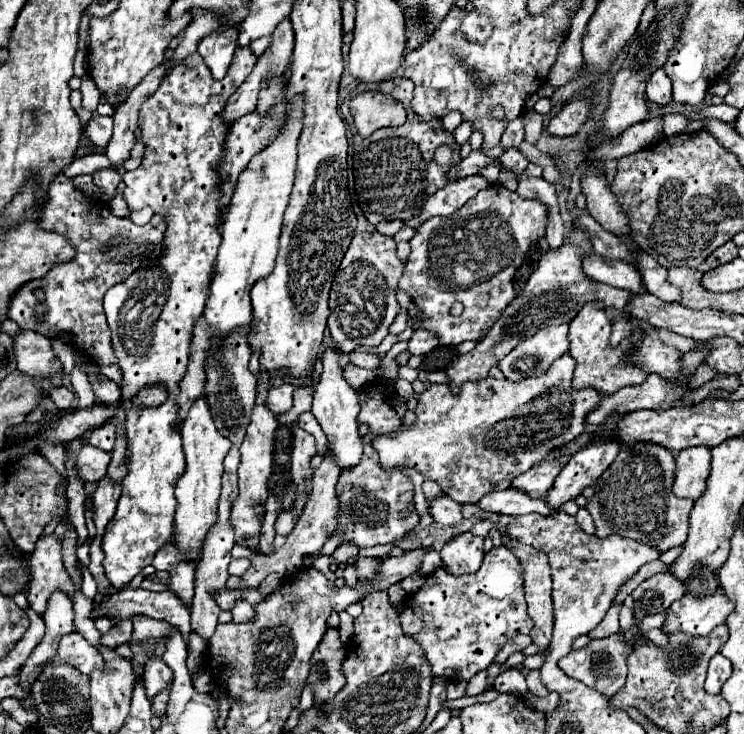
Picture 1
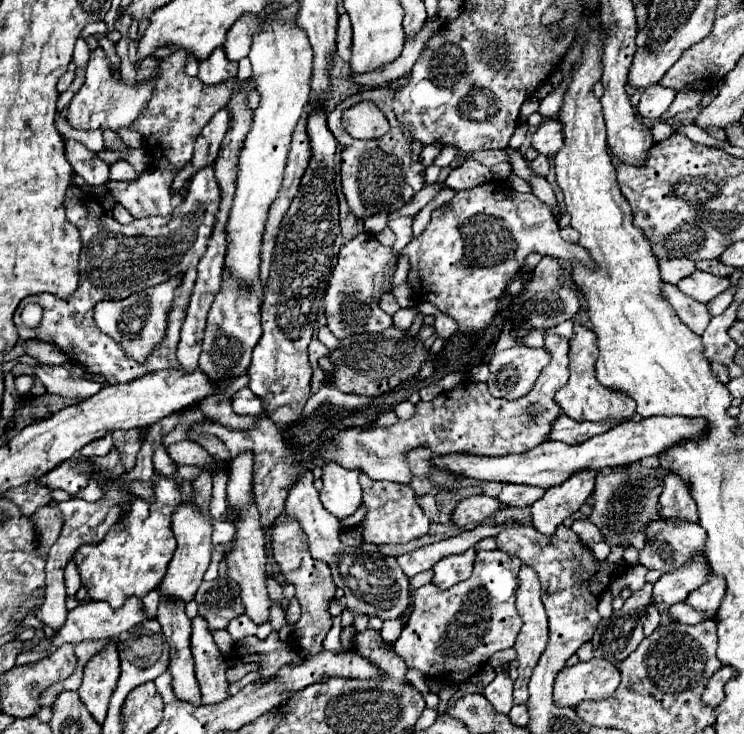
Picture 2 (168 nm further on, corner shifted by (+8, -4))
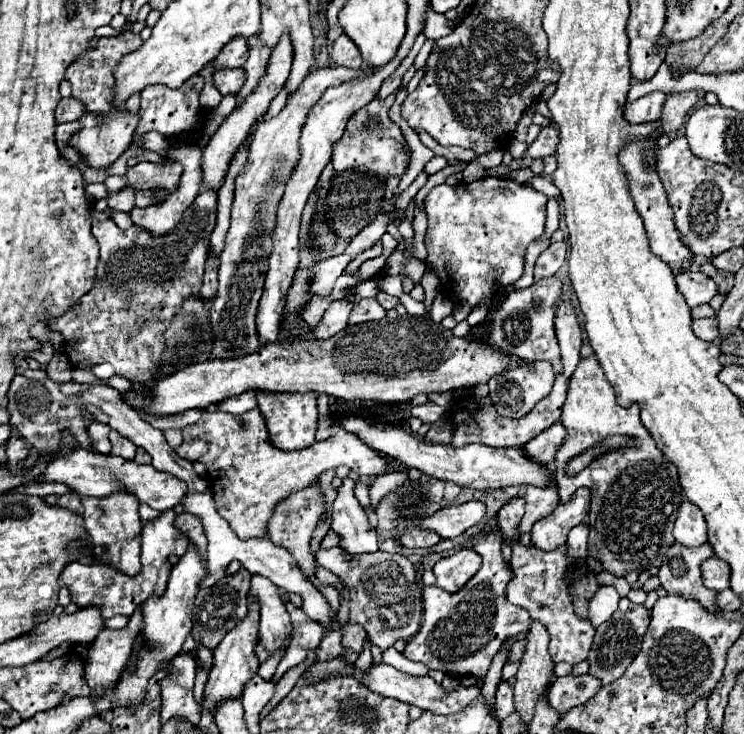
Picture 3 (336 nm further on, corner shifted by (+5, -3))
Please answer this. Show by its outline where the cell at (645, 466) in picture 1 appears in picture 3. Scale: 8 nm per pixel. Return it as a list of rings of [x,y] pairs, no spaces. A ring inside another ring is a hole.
[[[675,543],[667,549],[667,559],[659,567],[657,575],[661,579],[661,585],[667,589],[667,593],[683,595],[687,599],[693,599],[705,607],[709,613],[721,613],[715,605],[717,591],[711,591],[701,581],[699,565],[701,561],[709,559],[713,555],[713,549],[709,543],[701,547],[685,547]]]

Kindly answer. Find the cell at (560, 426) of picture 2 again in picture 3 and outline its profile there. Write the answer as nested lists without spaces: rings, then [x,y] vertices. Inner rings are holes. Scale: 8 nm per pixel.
[[[555,423],[547,431],[537,435],[535,439],[531,439],[531,443],[527,443],[523,453],[529,459],[533,459],[533,461],[537,461],[541,465],[551,465],[553,459],[555,459],[557,449],[561,447],[561,443],[565,439],[565,435],[567,435],[565,427],[561,427],[561,423]]]

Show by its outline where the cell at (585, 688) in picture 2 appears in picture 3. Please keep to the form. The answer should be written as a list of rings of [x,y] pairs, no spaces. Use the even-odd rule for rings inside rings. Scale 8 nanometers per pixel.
[[[565,675],[557,677],[557,681],[551,685],[547,701],[559,715],[565,715],[569,709],[587,703],[599,689],[601,681],[591,675],[581,675],[581,677]]]

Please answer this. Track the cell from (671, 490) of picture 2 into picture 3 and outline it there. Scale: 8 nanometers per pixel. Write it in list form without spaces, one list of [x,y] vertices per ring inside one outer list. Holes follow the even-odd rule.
[[[687,499],[681,503],[679,517],[677,517],[675,529],[673,529],[673,537],[677,543],[681,543],[685,547],[699,547],[699,545],[707,543],[705,519],[703,519],[699,507],[689,503]]]

